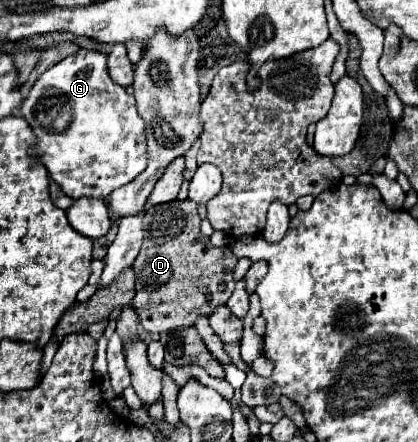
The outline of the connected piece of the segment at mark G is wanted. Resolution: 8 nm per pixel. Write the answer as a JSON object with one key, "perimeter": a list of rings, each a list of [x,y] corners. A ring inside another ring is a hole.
{"perimeter":[[[79,49],[61,63],[47,69],[31,87],[29,97],[21,105],[23,117],[37,135],[35,155],[47,167],[51,179],[61,185],[71,199],[101,197],[105,199],[113,189],[133,181],[147,167],[145,123],[135,109],[135,97],[125,87],[113,83],[107,71],[107,55],[95,49]]]}

